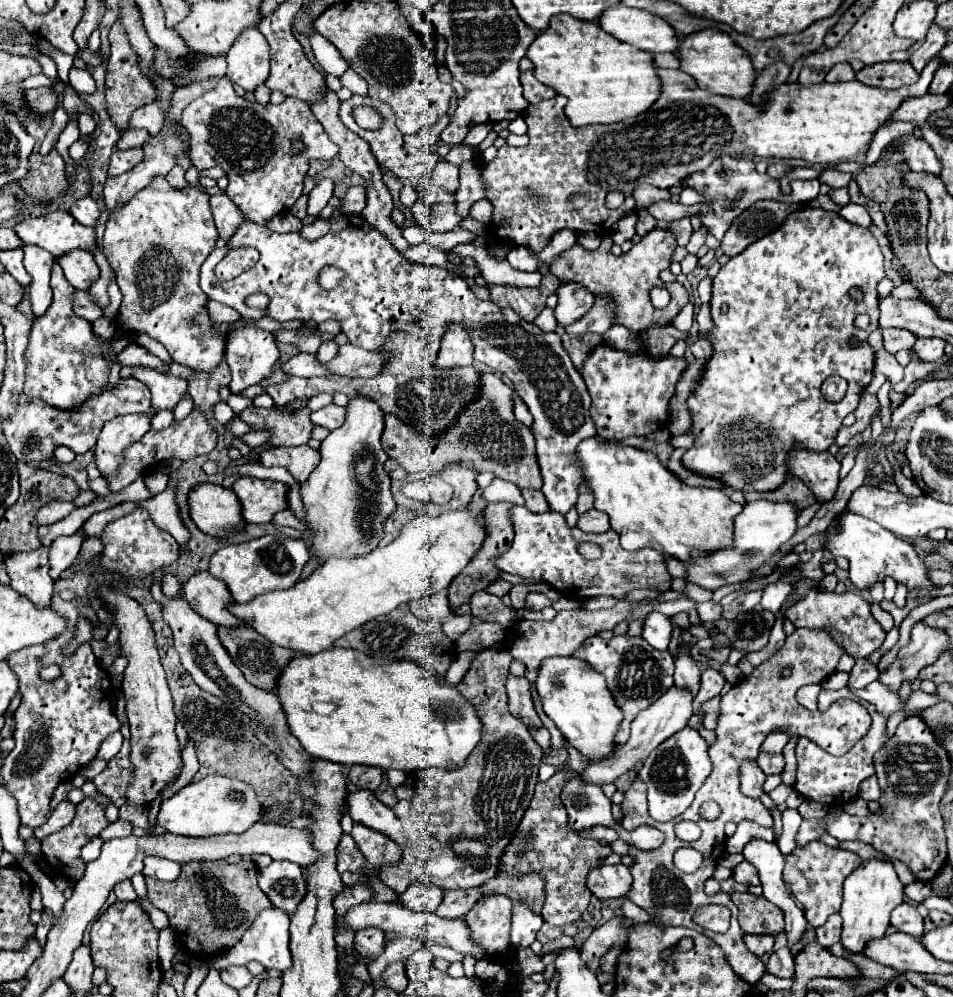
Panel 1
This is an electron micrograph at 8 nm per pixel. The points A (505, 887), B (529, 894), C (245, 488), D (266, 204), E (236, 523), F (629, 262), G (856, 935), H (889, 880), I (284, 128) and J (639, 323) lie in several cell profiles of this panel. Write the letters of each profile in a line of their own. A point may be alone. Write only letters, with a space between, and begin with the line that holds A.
A B
C
D I
E
F J
G H

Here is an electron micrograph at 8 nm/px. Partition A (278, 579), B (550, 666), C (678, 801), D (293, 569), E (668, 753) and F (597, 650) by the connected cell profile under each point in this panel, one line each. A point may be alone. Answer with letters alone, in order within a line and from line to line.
A D
B
C E
F

